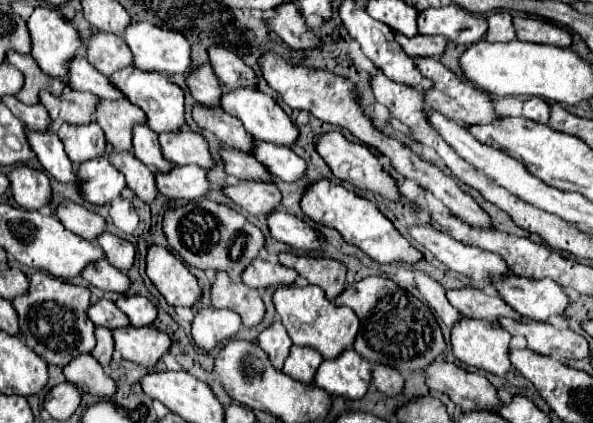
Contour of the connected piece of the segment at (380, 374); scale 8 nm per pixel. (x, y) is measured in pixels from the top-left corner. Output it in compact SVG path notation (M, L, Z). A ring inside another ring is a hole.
M375 366L373 370L373 384L387 396L395 396L403 392L403 376L393 370L393 368L383 368L383 366Z

